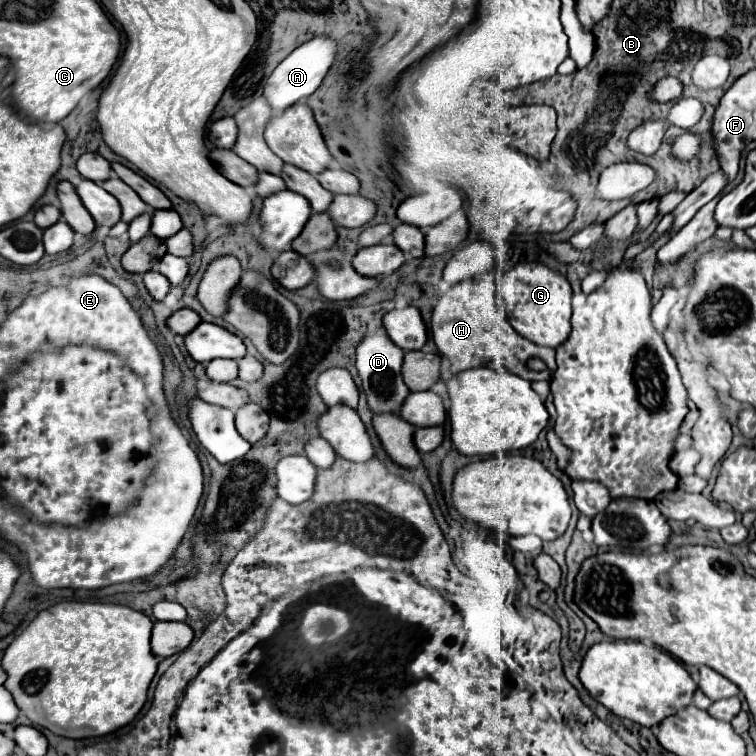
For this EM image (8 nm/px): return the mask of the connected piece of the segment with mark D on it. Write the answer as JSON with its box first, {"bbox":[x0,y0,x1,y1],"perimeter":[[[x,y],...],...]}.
{"bbox":[356,331,410,413],"perimeter":[[[386,331],[368,333],[366,339],[362,339],[358,343],[358,347],[356,347],[356,369],[358,369],[358,375],[362,379],[362,389],[368,395],[368,405],[374,413],[400,411],[406,395],[410,393],[410,389],[404,385],[402,375],[400,375],[402,357],[404,357],[404,351],[388,339]]]}

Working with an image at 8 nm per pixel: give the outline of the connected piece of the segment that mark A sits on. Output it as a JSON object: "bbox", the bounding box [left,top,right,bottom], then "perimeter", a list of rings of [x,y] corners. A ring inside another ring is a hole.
{"bbox":[264,37,336,113],"perimeter":[[[316,37],[306,41],[304,45],[300,45],[294,53],[290,53],[276,69],[274,73],[268,77],[266,87],[264,87],[264,97],[270,105],[270,109],[274,113],[282,113],[288,107],[292,107],[294,103],[300,103],[304,99],[308,99],[322,83],[324,75],[328,73],[332,61],[336,55],[336,43],[328,37]]]}

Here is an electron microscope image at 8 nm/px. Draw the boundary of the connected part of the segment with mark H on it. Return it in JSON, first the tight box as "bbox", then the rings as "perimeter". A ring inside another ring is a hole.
{"bbox":[432,273,556,383],"perimeter":[[[494,273],[480,275],[478,279],[468,279],[466,283],[454,285],[448,293],[444,293],[438,299],[438,305],[434,307],[432,313],[432,337],[438,347],[438,351],[450,361],[450,371],[456,375],[466,369],[474,367],[492,367],[492,369],[506,369],[530,383],[534,381],[550,381],[552,373],[556,371],[556,361],[554,361],[554,349],[550,347],[538,347],[530,343],[528,339],[520,337],[508,317],[498,311],[494,303]],[[530,357],[542,359],[548,367],[546,371],[530,371],[526,367],[526,361]]]}

